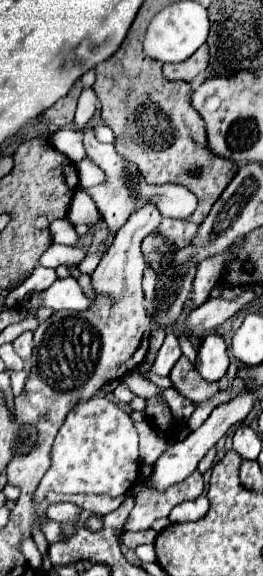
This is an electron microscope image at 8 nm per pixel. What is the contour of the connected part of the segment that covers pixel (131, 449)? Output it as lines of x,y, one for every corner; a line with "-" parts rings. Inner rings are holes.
94,395
94,399
80,401
68,413
52,445
50,459
52,465
34,493
34,503
40,503
48,491
120,497
130,493
140,475
138,431
130,415
112,399

